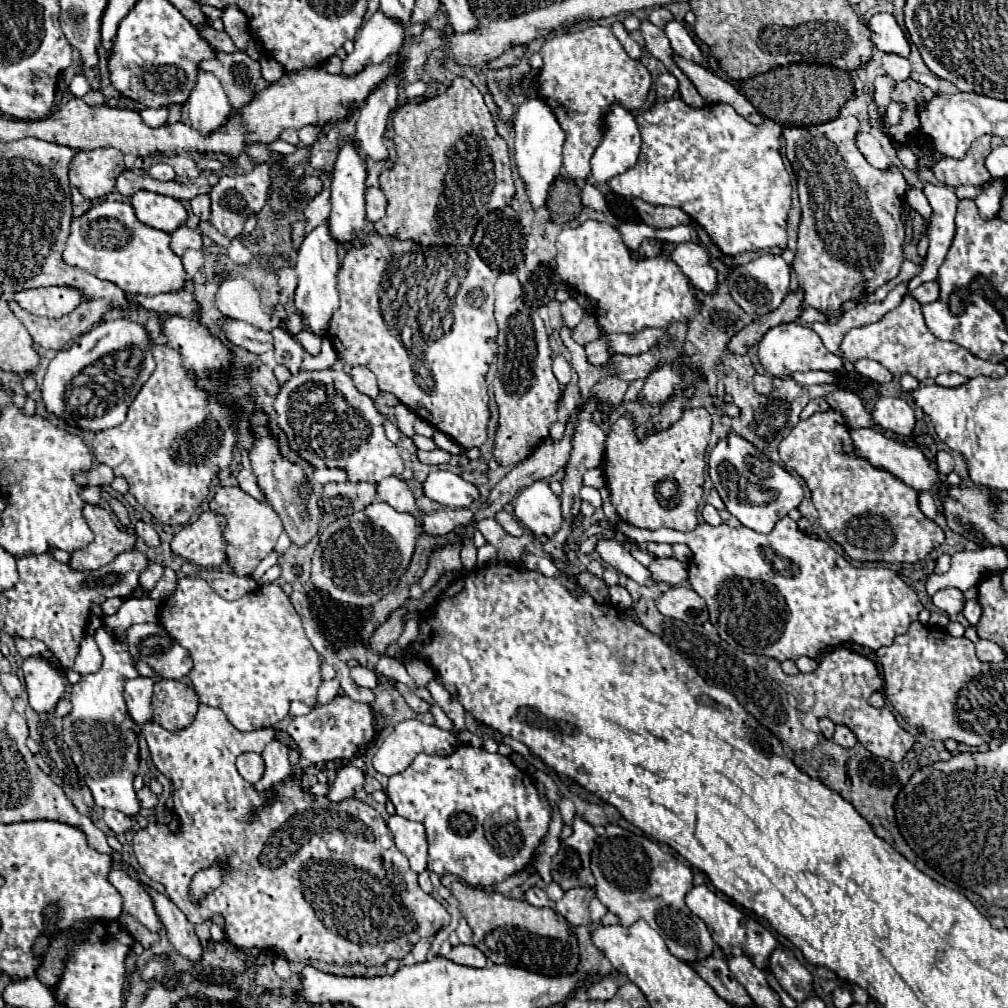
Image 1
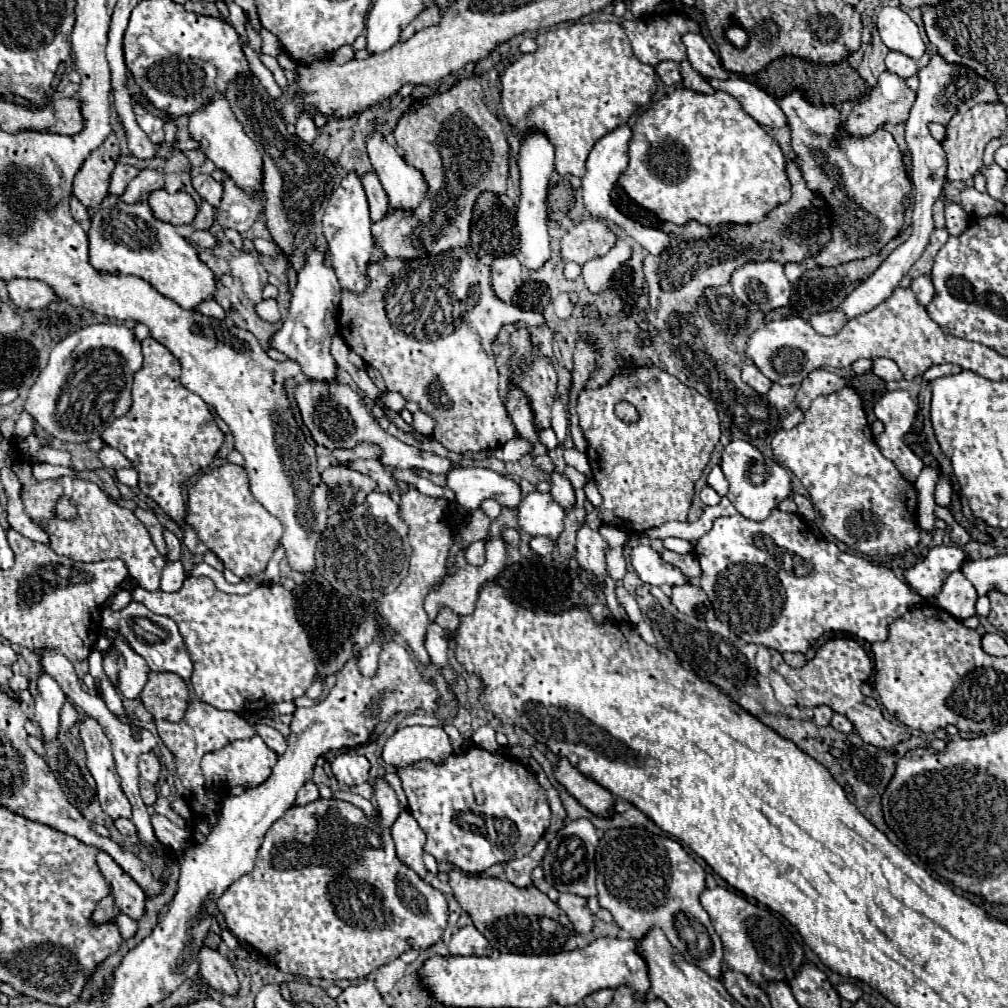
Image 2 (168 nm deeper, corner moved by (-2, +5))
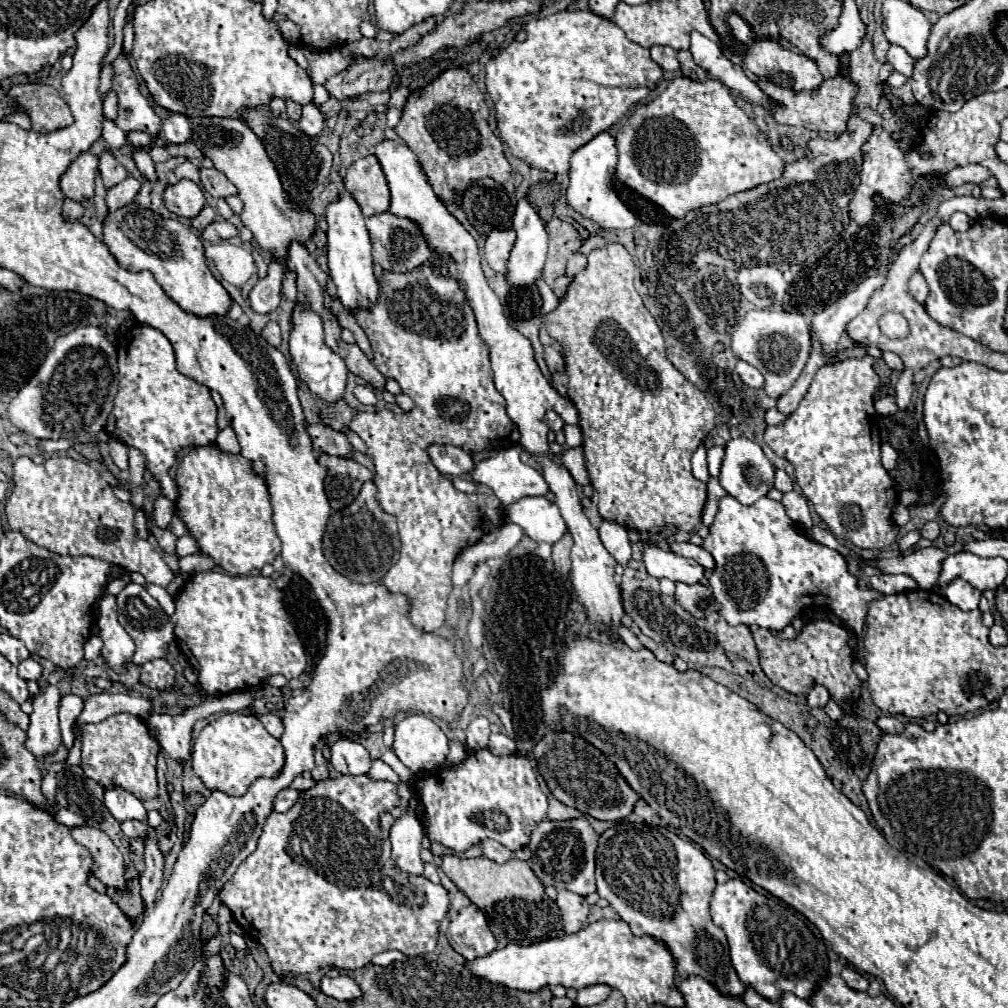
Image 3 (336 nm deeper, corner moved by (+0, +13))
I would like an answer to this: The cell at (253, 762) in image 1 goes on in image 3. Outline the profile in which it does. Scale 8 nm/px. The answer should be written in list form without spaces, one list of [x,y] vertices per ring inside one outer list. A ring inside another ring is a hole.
[[[224,713],[208,723],[194,743],[194,773],[210,791],[244,795],[258,777],[276,777],[284,765],[284,749],[252,713]]]

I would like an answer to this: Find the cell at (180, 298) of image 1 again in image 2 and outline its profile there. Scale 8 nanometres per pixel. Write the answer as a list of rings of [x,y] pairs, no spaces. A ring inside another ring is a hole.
[[[210,299],[210,301],[204,301],[196,311],[200,311],[202,315],[208,315],[208,317],[214,317],[214,319],[226,319],[226,313],[224,313],[224,309],[214,301],[214,299]]]

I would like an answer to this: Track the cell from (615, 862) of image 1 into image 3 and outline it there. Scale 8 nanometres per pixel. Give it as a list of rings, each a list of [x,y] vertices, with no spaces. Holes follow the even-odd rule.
[[[620,821],[618,825],[606,829],[600,835],[596,849],[596,881],[598,895],[610,903],[610,907],[626,921],[636,937],[654,937],[666,945],[676,961],[676,973],[680,979],[688,975],[700,975],[714,983],[722,993],[740,997],[744,993],[744,983],[740,983],[730,957],[726,935],[710,919],[708,901],[716,887],[714,867],[700,847],[696,847],[688,837],[682,837],[666,827],[650,827],[646,823]]]

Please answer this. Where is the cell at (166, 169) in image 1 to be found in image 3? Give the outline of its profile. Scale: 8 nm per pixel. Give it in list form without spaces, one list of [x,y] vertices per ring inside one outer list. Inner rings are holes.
[[[128,175],[122,183],[114,185],[112,189],[108,189],[108,195],[106,195],[106,205],[110,211],[116,211],[128,203],[134,201],[136,193],[142,189],[144,181],[142,179],[136,179],[132,175]]]

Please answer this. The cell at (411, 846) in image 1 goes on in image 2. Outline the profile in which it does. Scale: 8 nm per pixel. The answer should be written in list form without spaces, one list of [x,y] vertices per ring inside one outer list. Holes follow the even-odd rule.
[[[402,811],[400,817],[396,819],[396,823],[392,825],[392,839],[396,843],[398,859],[406,867],[416,871],[420,877],[424,877],[426,867],[424,867],[424,861],[422,861],[422,855],[424,855],[422,847],[426,843],[426,835],[408,811]]]

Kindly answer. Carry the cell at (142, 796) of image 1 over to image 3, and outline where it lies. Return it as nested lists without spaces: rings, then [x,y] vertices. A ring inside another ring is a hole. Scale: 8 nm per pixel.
[[[130,713],[112,715],[96,725],[82,727],[82,769],[84,773],[102,783],[104,787],[120,785],[140,801],[154,799],[158,795],[156,759],[160,753],[158,741],[150,735],[144,721]]]

